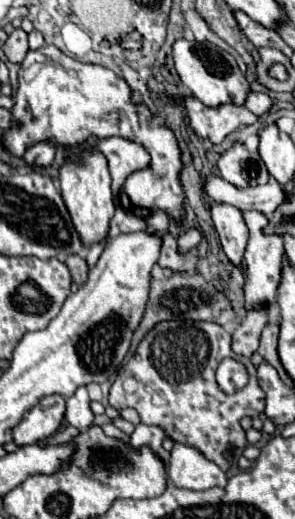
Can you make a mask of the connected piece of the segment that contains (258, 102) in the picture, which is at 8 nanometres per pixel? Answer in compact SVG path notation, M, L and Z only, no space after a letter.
M248 92L248 102L244 104L246 110L254 112L256 116L262 116L264 112L268 112L272 106L272 98L264 92Z

